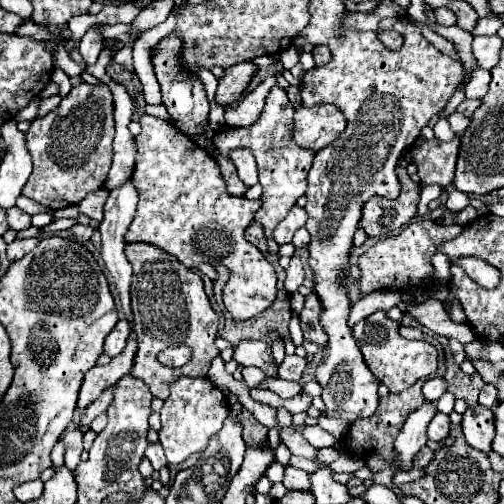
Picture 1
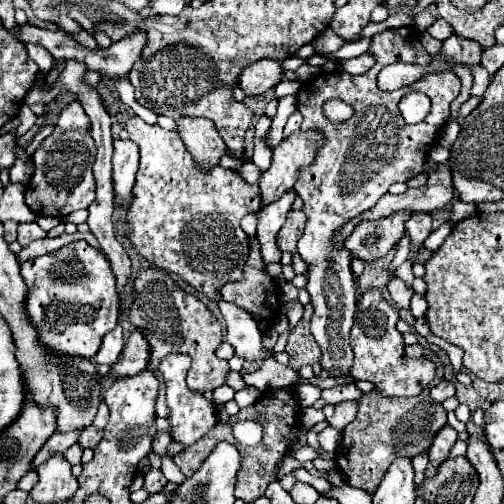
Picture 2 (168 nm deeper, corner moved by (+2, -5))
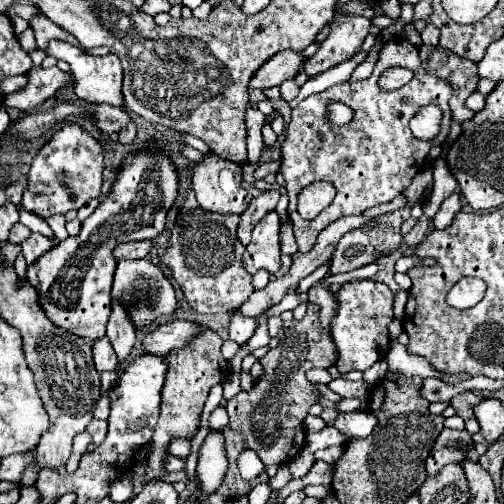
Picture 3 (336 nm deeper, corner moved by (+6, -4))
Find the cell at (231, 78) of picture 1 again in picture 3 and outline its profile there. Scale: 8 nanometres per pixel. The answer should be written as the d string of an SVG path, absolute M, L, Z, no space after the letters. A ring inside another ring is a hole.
M280 51L274 57L270 57L252 77L250 87L252 89L266 89L266 87L278 87L280 83L294 79L302 65L304 65L306 57L302 53L296 51Z

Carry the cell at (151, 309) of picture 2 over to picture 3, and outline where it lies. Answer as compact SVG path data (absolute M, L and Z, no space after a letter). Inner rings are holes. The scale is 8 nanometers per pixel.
M204 329L184 349L176 349L172 353L168 353L170 367L168 367L166 383L162 389L162 409L160 409L160 419L158 419L158 425L156 425L154 437L152 437L152 453L146 459L146 477L144 477L146 483L166 475L166 469L162 465L168 455L170 441L192 437L198 431L200 413L202 413L204 401L206 401L212 385L222 383L226 379L226 375L230 373L228 363L220 353L220 347L222 347L220 335L216 335L210 329Z

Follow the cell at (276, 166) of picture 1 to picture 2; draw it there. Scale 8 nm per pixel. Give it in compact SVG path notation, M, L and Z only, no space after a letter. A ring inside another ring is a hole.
M288 190L282 198L272 202L270 206L264 206L264 210L258 212L256 238L260 242L260 254L262 254L264 264L280 262L280 254L282 252L276 246L276 234L278 234L280 226L284 224L286 214L290 212L296 196L298 196L296 190Z

